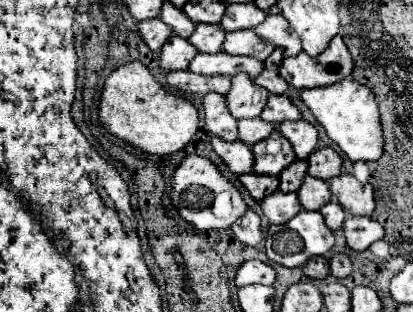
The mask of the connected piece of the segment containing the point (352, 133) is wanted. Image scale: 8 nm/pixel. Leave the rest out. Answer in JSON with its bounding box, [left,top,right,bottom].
[302,80,384,162]

